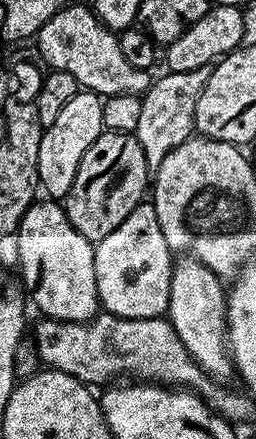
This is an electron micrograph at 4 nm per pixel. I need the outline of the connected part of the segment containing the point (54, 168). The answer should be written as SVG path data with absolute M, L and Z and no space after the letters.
M83 89L77 90L74 97L70 97L70 102L62 108L62 113L58 113L58 118L54 120L54 125L44 128L44 136L42 141L38 145L38 177L40 178L40 187L42 188L43 194L44 191L49 200L60 201L63 200L65 195L70 193L70 185L74 185L74 173L78 173L78 165L82 161L82 157L86 153L86 149L90 149L90 145L94 145L94 141L100 134L106 130L104 126L104 99L101 96L94 94L92 91L86 91Z

